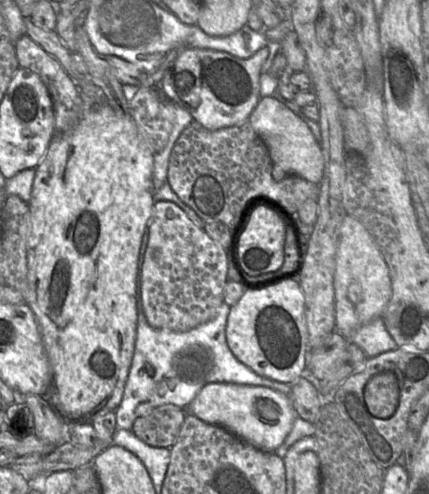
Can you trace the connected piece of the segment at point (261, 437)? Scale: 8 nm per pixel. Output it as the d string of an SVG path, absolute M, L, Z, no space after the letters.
M231 383L206 384L186 408L202 421L225 428L248 444L276 452L290 433L296 411L290 397L268 387Z

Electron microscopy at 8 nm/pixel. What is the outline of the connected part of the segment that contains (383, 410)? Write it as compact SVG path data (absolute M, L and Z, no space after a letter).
M384 371L371 377L364 389L364 400L373 416L380 419L393 416L400 401L400 387L396 374Z

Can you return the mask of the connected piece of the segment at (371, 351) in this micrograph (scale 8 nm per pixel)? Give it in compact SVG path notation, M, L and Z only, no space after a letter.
M382 317L361 326L347 341L358 345L369 358L399 348L388 333Z

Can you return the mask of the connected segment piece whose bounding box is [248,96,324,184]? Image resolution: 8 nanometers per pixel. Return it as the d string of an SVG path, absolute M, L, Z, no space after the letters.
M272 96L261 97L248 121L254 131L266 144L272 160L272 176L279 182L290 175L297 175L309 182L319 184L324 174L324 157L320 143L315 139L308 125L286 105Z

